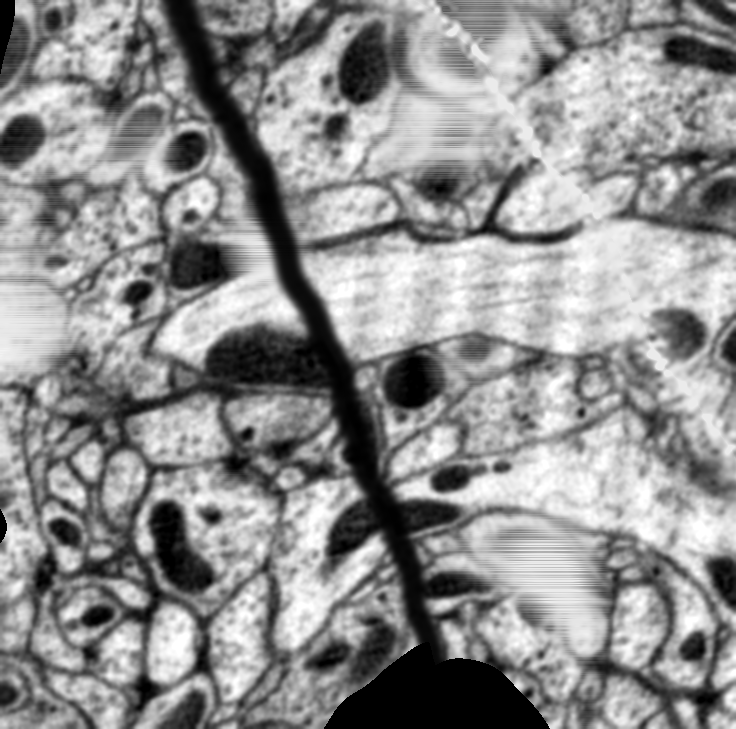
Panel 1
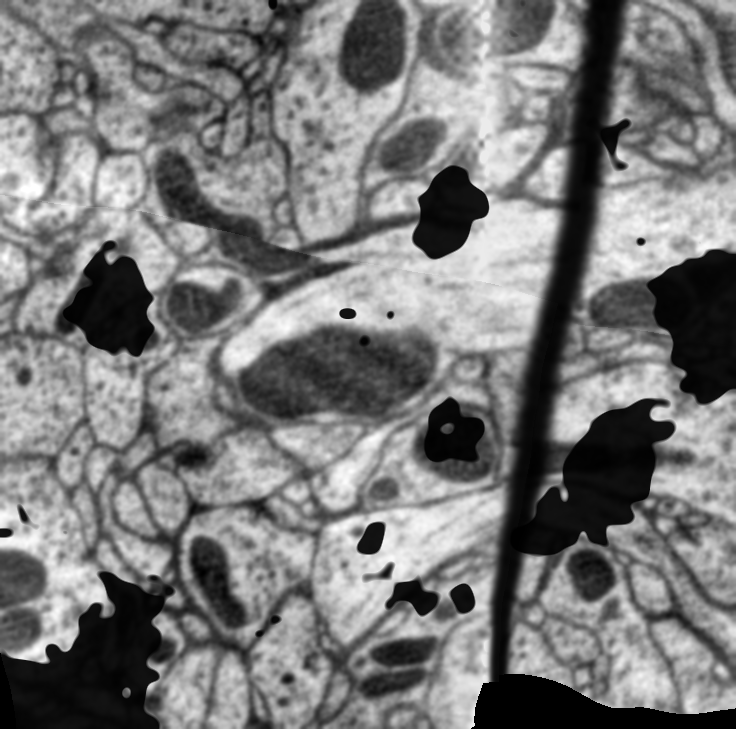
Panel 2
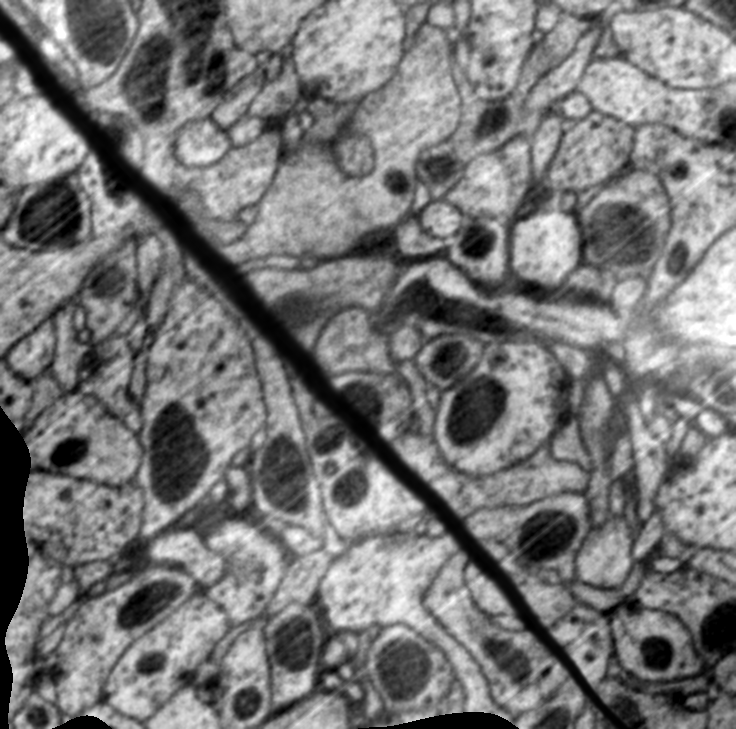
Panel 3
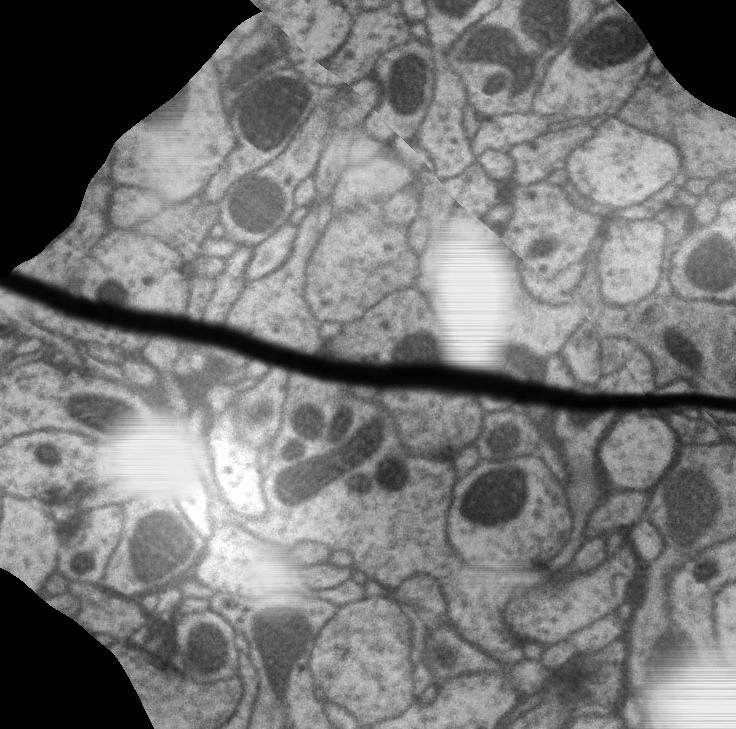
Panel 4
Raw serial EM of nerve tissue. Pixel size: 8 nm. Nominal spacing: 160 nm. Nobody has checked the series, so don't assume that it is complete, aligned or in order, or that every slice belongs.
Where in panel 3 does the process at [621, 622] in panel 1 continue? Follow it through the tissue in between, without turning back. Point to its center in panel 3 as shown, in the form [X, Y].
[723, 618]

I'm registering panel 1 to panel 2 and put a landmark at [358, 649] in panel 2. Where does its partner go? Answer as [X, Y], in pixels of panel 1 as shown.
[321, 617]

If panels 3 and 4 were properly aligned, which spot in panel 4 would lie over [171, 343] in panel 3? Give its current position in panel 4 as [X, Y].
[256, 295]

